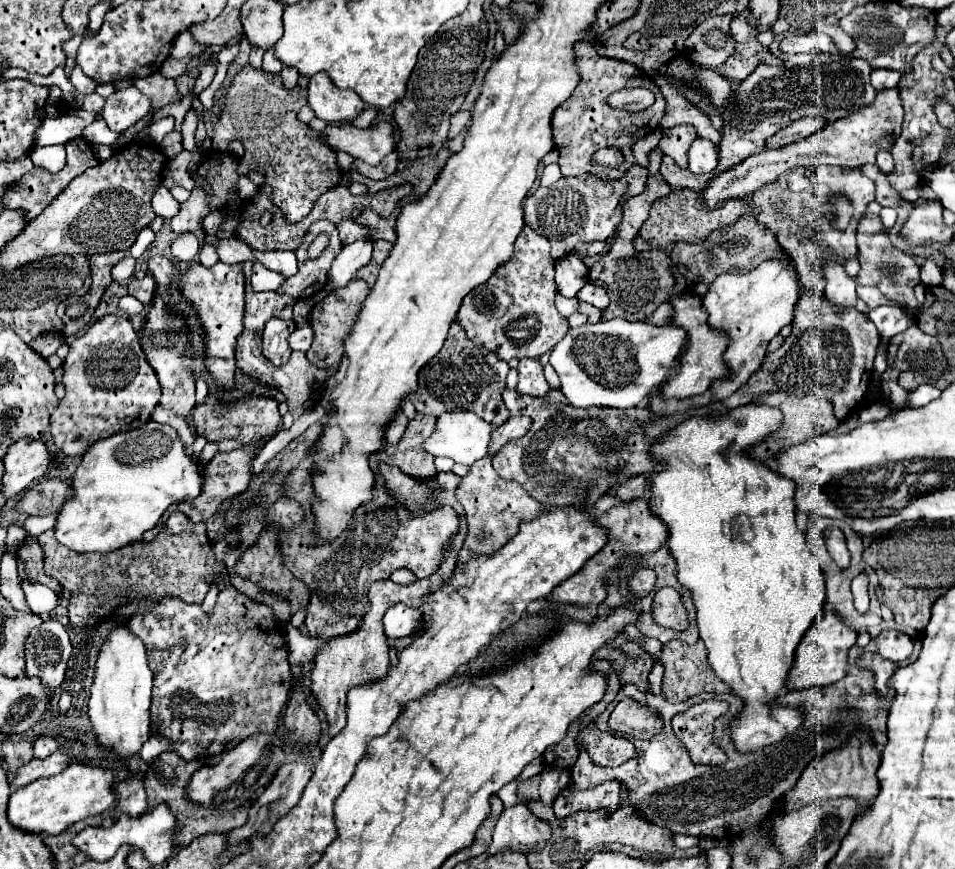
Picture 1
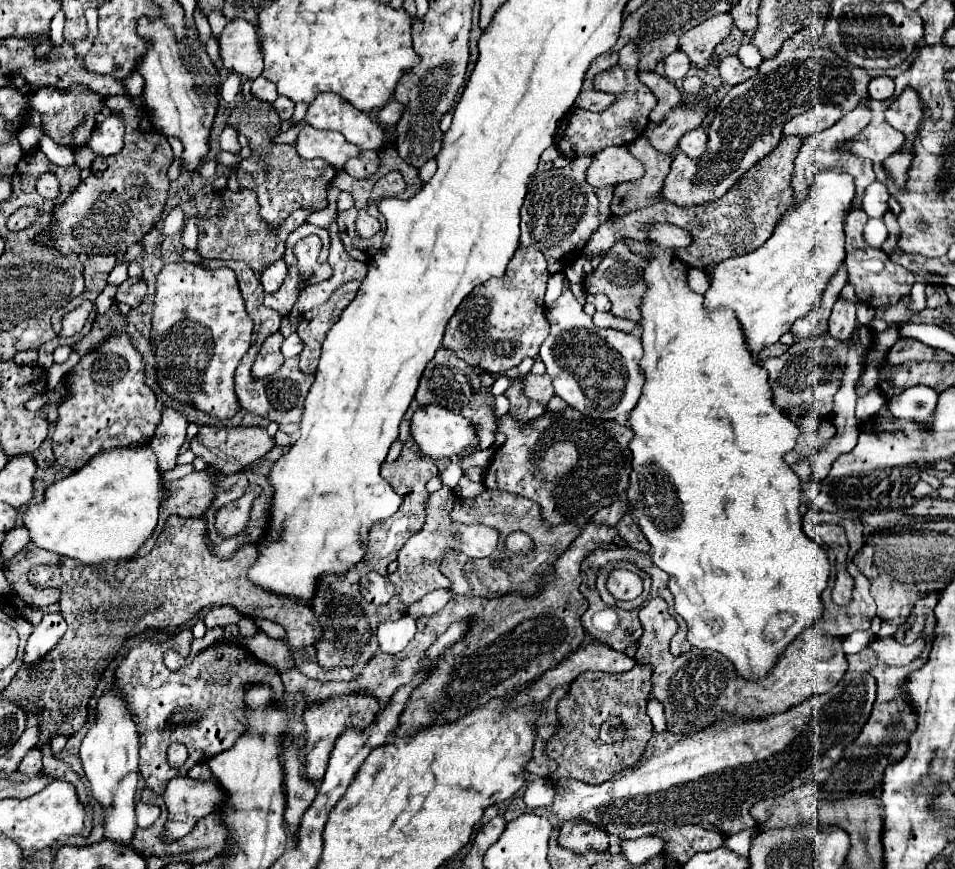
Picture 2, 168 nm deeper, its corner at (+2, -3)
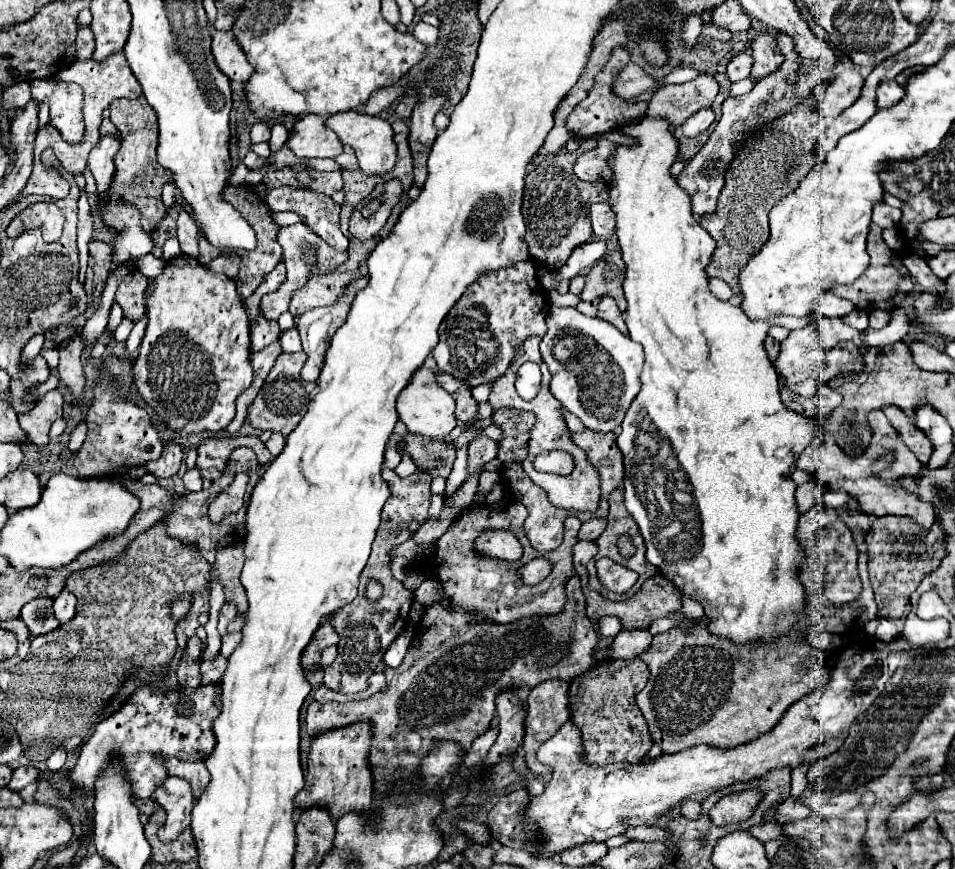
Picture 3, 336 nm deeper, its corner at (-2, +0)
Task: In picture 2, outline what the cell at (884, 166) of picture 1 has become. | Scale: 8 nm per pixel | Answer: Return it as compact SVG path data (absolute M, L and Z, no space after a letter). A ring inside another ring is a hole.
M874 181L866 187L864 197L862 197L862 209L866 211L868 217L884 217L884 213L888 211L888 191L886 185L880 181Z

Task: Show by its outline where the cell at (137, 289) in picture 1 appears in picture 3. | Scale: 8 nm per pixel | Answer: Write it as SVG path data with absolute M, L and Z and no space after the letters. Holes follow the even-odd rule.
M134 270L120 282L116 292L116 302L122 306L124 316L132 318L134 322L144 314L146 284L148 284L148 278Z

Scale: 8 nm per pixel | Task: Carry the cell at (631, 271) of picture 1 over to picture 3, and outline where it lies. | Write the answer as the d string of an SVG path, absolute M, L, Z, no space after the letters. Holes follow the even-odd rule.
M614 250L602 256L602 260L598 260L592 270L586 276L586 286L580 294L582 300L590 302L596 300L602 294L612 294L620 306L620 312L626 314L626 298L624 298L624 260L622 260L622 252Z

